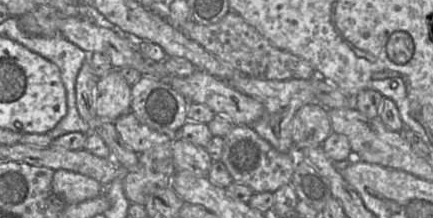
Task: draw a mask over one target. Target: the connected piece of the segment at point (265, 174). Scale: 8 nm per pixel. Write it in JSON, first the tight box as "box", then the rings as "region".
{"box":[221,125,298,193],"region":[[[234,125],[223,139],[221,162],[234,182],[250,187],[255,193],[274,193],[280,187],[291,183],[298,160],[294,152],[279,152],[268,141],[261,138],[251,126],[246,125]]]}

